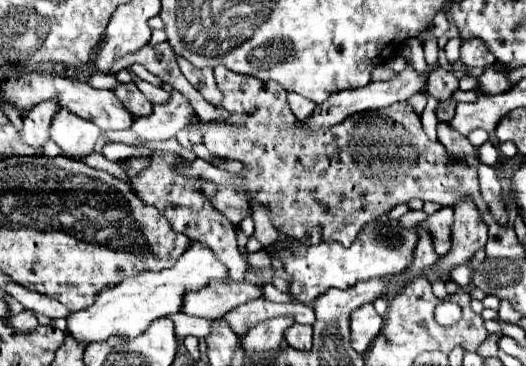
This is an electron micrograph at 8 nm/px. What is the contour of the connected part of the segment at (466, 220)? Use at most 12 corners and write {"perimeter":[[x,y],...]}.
{"perimeter":[[472,198],[454,204],[452,250],[434,264],[442,280],[486,246]]}

